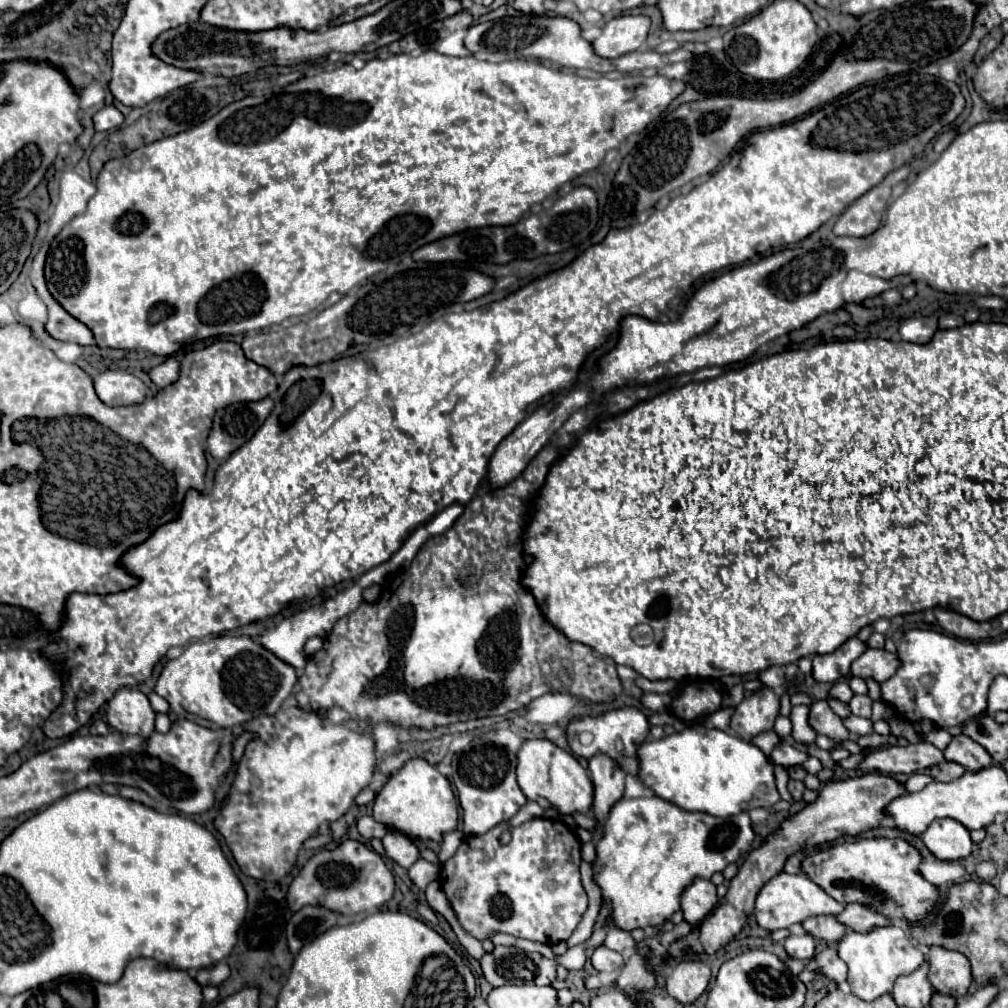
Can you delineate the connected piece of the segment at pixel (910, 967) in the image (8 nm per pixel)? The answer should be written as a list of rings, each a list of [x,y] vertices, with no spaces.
[[[897,926],[875,928],[867,934],[849,932],[845,938],[839,940],[837,950],[839,950],[839,958],[849,966],[851,992],[861,1000],[875,1000],[883,994],[889,994],[893,990],[895,978],[911,974],[921,966],[921,962],[925,962],[921,950],[911,946],[905,932]]]

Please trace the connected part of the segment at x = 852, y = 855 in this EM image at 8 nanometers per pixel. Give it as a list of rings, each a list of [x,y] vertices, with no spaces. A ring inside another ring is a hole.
[[[859,838],[853,842],[837,842],[827,848],[817,850],[815,854],[807,854],[801,862],[801,872],[809,876],[815,884],[819,884],[829,896],[833,896],[837,902],[861,902],[867,904],[879,912],[883,912],[891,920],[907,920],[907,922],[917,922],[925,918],[933,904],[939,898],[939,892],[933,884],[929,884],[921,874],[919,874],[919,864],[921,864],[921,854],[907,844],[901,838],[889,840],[889,838]]]

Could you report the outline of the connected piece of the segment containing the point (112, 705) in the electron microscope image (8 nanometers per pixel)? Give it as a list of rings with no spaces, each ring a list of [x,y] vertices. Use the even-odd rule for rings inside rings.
[[[121,688],[107,702],[109,726],[123,734],[139,734],[147,738],[155,730],[155,712],[149,698],[137,688]]]

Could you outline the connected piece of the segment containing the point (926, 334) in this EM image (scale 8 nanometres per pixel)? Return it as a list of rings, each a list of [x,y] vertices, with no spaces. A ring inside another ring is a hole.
[[[927,316],[927,318],[909,318],[901,324],[899,328],[899,336],[905,342],[917,342],[917,344],[925,344],[933,338],[933,334],[937,332],[937,318],[935,316]]]

